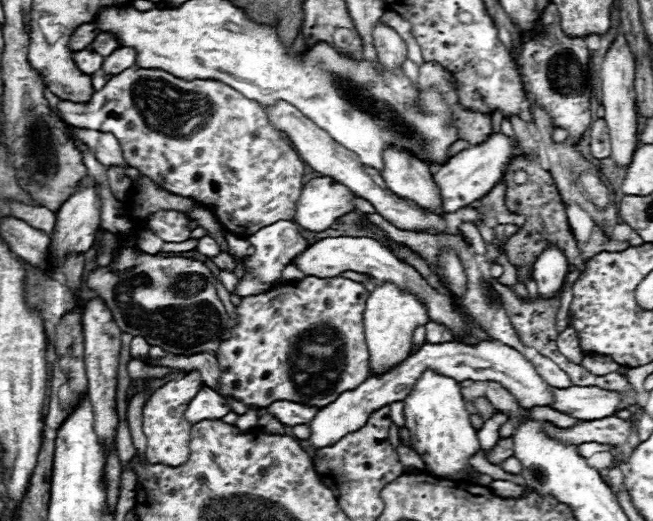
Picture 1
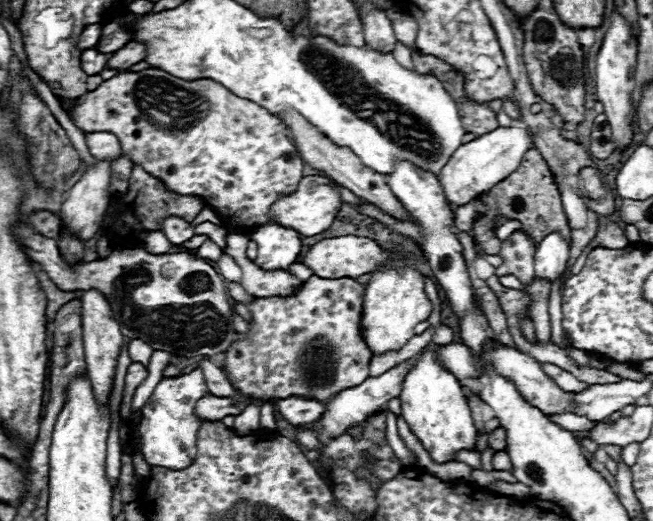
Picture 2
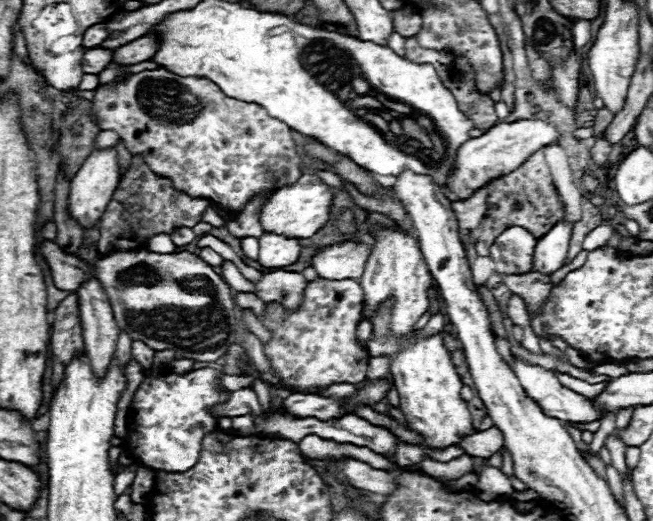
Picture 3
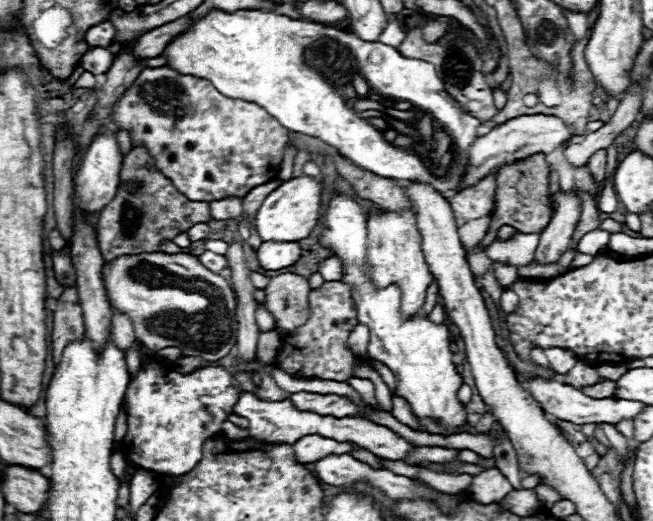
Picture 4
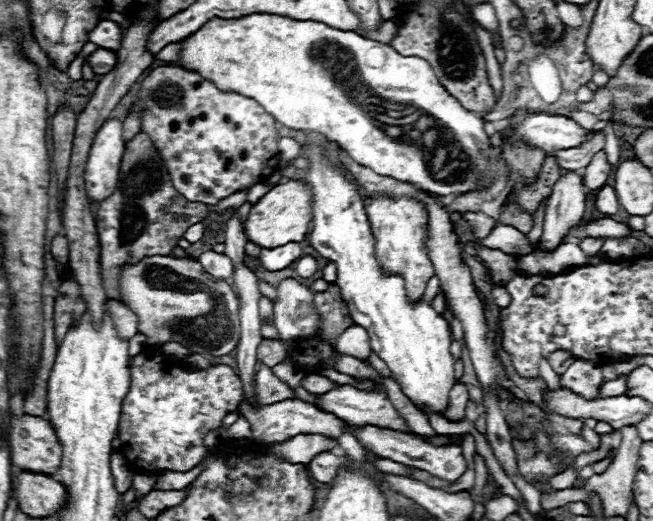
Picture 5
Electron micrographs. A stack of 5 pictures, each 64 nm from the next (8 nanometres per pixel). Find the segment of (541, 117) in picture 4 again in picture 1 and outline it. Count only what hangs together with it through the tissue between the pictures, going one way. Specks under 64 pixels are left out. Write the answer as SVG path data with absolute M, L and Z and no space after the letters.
M502 132L490 134L488 140L484 140L482 144L464 148L462 152L452 156L444 166L440 166L432 172L432 176L440 188L440 194L442 194L444 210L454 212L454 210L470 206L474 200L486 196L486 192L490 192L490 188L494 188L494 184L498 184L502 180L502 176L506 174L506 168L510 166L512 160L514 160L514 142L508 136L504 136Z

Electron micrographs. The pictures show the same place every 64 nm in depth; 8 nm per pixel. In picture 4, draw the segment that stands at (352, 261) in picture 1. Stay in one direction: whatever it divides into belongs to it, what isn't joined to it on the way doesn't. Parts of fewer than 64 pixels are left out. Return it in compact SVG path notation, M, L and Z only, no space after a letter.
M336 256L326 258L326 260L320 264L320 270L318 270L318 272L322 274L322 278L324 278L326 282L340 280L340 276L342 276L342 266L340 266L340 260L338 260Z

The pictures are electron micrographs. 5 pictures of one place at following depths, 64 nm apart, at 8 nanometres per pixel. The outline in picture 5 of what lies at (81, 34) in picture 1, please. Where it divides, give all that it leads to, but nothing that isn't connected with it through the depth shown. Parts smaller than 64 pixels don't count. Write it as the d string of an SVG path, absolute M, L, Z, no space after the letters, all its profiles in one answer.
M100 20L96 24L96 28L88 34L88 40L98 44L100 48L118 52L122 46L122 36L124 36L122 28L118 24L114 24L114 20Z

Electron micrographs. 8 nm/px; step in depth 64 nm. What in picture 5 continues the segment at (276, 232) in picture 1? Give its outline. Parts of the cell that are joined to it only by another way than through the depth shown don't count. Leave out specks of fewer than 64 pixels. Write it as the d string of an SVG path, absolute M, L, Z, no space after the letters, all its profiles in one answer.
M288 242L280 248L274 250L262 250L260 252L260 264L266 266L266 270L276 272L276 270L284 270L288 268L294 260L298 260L302 256L302 248L298 242Z

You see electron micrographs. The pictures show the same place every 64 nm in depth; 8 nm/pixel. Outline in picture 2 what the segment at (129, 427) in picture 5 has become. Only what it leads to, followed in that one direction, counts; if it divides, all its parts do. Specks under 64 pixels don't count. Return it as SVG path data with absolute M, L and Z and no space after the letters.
M200 368L182 374L178 378L162 378L154 388L146 408L140 410L138 434L140 434L140 452L150 466L162 466L170 470L188 468L196 456L196 438L198 424L202 418L194 414L196 402L206 396L208 386L204 380L204 372Z

